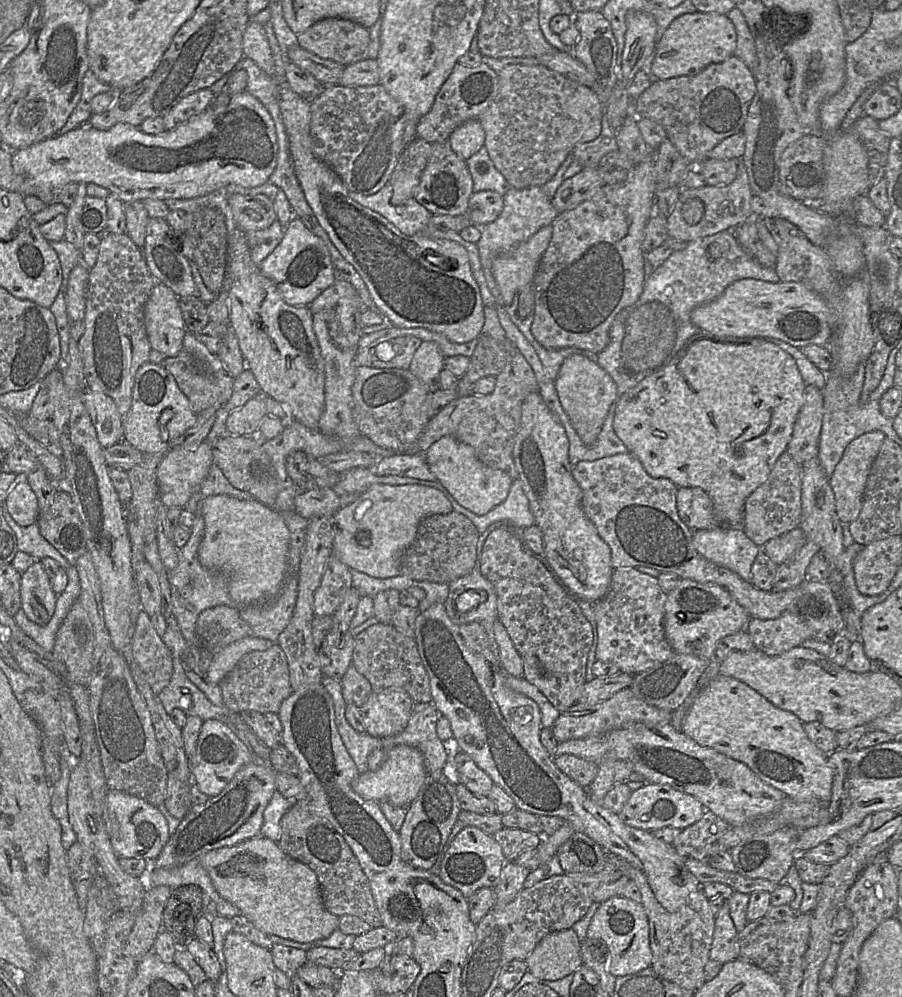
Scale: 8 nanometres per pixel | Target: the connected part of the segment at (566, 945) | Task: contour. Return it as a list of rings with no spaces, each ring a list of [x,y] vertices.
[[[572,928],[546,935],[525,959],[528,971],[541,980],[555,981],[583,965],[578,935]]]

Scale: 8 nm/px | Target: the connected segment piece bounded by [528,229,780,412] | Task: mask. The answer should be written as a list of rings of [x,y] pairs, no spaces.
[[[734,229],[688,242],[683,250],[672,252],[658,246],[645,254],[645,261],[655,269],[646,277],[638,300],[615,317],[609,331],[609,343],[598,355],[575,347],[549,350],[540,343],[530,343],[549,378],[555,381],[564,360],[581,355],[597,363],[614,381],[616,398],[608,412],[615,412],[619,398],[642,379],[663,368],[684,343],[700,329],[691,321],[694,308],[718,298],[733,282],[753,278],[771,283],[780,281],[774,268],[766,268],[736,240]]]

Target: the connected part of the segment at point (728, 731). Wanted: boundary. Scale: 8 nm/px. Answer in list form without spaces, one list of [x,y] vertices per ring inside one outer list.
[[[718,674],[693,696],[685,715],[681,731],[704,747],[714,750],[747,765],[763,782],[782,791],[797,802],[809,802],[827,808],[830,804],[833,768],[823,753],[808,738],[803,722],[792,712],[776,707],[744,682]]]

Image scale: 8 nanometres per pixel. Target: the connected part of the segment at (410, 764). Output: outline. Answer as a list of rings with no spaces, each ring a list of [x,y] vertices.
[[[397,745],[385,752],[385,759],[377,770],[359,774],[352,782],[352,789],[366,800],[407,808],[416,798],[427,775],[422,752],[412,746]]]

